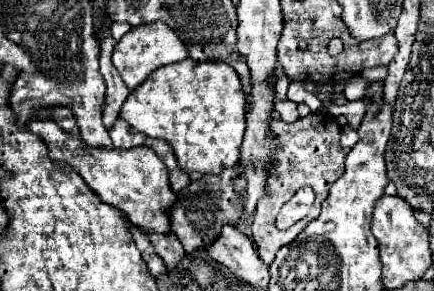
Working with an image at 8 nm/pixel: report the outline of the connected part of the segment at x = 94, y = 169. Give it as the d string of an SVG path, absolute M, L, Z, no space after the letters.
M51 118L31 120L29 130L43 138L43 142L49 148L49 158L53 158L53 162L69 164L105 204L111 204L121 212L125 212L125 216L129 216L129 222L133 226L137 226L145 234L171 232L169 204L173 204L177 194L169 188L169 174L165 164L161 164L159 156L151 148L147 146L137 146L131 150L91 148L85 146L81 136L71 136L63 132Z

